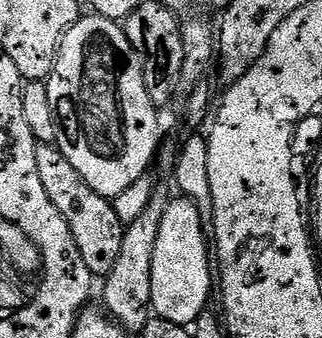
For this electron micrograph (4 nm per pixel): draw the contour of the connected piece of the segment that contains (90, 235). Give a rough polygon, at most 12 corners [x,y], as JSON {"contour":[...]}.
{"contour":[[54,144],[36,166],[88,270],[105,278],[126,228]]}

